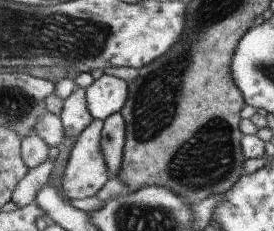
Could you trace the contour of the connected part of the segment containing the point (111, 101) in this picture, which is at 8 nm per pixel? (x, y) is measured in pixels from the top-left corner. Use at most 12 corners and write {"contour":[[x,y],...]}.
{"contour":[[104,74],[88,90],[96,119],[120,113],[131,83]]}

